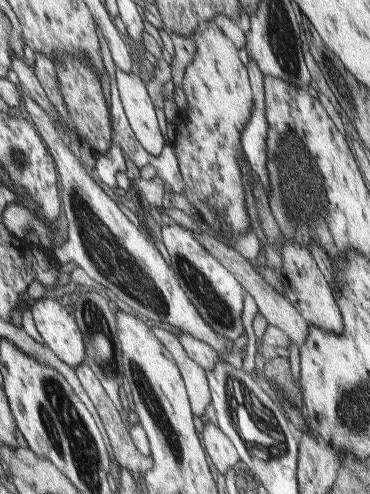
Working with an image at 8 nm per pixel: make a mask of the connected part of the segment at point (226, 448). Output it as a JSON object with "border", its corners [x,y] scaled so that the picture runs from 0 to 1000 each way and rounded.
{"border":[[[551,852],[543,883],[551,885],[554,915],[562,917],[565,931],[592,960],[605,962],[619,947],[649,941],[649,929],[630,897],[592,870],[586,860]]]}

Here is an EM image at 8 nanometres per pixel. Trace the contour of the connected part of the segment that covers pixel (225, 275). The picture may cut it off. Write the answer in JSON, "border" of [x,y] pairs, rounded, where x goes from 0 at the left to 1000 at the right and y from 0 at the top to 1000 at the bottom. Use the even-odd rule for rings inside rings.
{"border":[[[478,451],[441,455],[432,462],[435,490],[457,518],[457,534],[462,536],[473,565],[484,573],[489,587],[500,591],[500,599],[511,603],[511,611],[522,615],[522,623],[532,628],[532,636],[543,640],[543,648],[576,664],[576,672],[603,680],[619,690],[630,690],[657,676],[651,664],[651,603],[657,603],[657,587],[646,579],[646,569],[616,549],[603,536],[568,514],[554,510],[554,502],[543,502],[532,494],[532,486],[516,478],[511,466]]]}

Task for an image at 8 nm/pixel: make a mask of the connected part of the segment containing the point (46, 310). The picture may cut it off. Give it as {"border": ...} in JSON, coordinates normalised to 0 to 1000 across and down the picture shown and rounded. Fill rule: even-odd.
{"border":[[[111,601],[78,617],[95,664],[119,698],[181,743],[232,733],[227,692],[205,646],[197,646],[149,605]]]}

